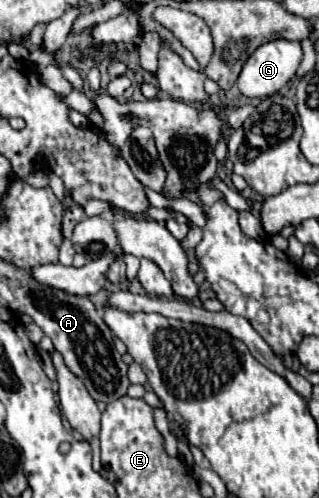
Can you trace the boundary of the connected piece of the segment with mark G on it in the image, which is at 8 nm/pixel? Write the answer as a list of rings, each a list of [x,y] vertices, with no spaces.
[[[273,40],[267,42],[263,46],[259,46],[251,58],[245,62],[241,76],[237,80],[237,86],[241,90],[241,94],[249,96],[249,98],[269,98],[279,94],[281,88],[285,88],[289,84],[289,80],[295,78],[295,72],[301,64],[303,52],[301,52],[301,44],[299,42],[289,42],[289,40]]]

